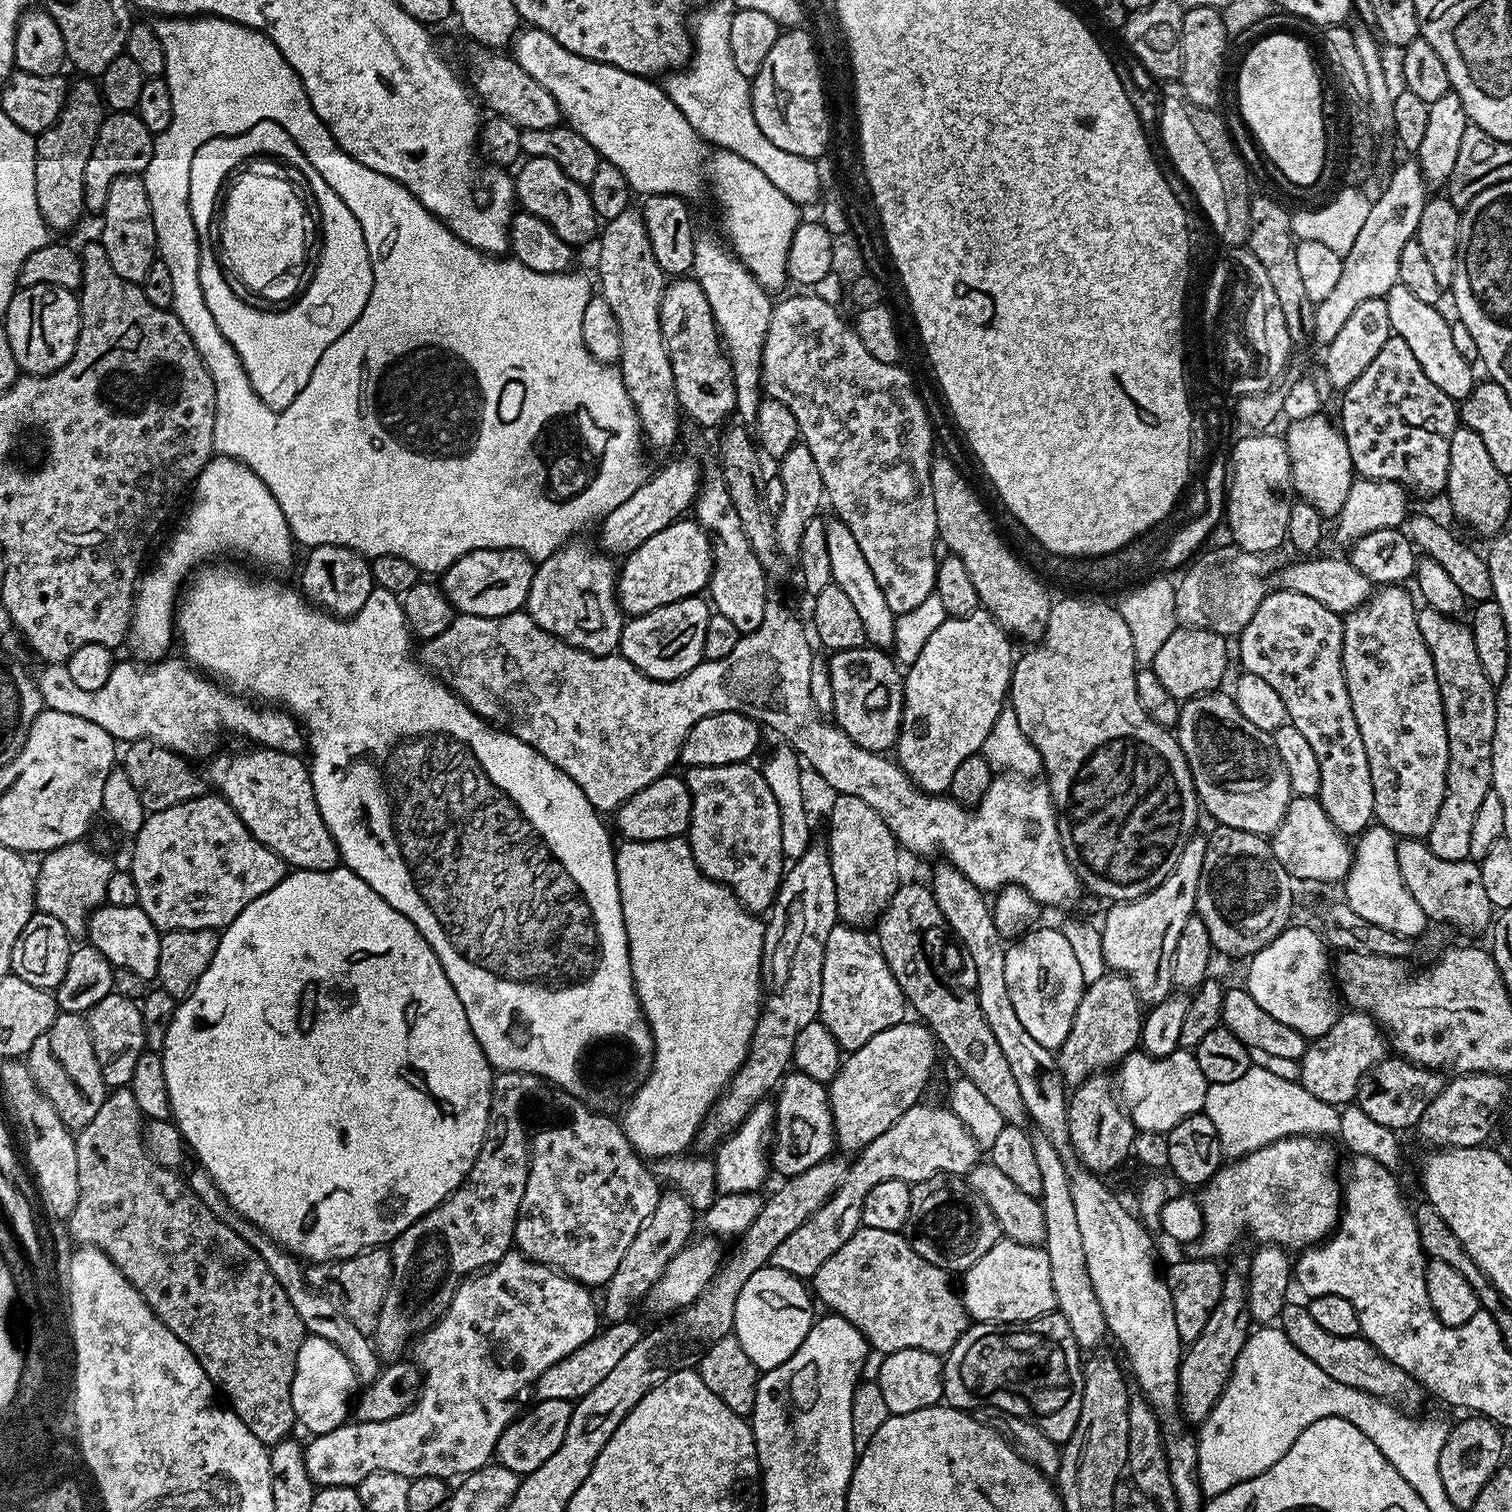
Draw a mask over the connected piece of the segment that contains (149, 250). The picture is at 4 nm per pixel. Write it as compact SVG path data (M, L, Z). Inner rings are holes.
M143 175L119 176L110 182L110 194L106 194L102 219L104 225L100 228L98 242L106 250L106 258L110 258L114 274L118 274L118 278L126 278L131 284L140 284L158 256L154 218Z

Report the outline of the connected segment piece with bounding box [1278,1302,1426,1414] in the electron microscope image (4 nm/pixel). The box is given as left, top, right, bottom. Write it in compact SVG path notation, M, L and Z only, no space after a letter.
M1295 1302L1285 1304L1280 1311L1278 1326L1284 1331L1286 1338L1290 1338L1290 1342L1298 1346L1298 1350L1302 1350L1302 1354L1306 1354L1306 1358L1310 1358L1310 1362L1318 1366L1318 1370L1326 1370L1326 1374L1330 1374L1334 1382L1342 1382L1344 1386L1354 1386L1358 1390L1374 1394L1409 1414L1419 1413L1420 1403L1426 1399L1420 1383L1406 1374L1406 1370L1394 1366L1394 1362L1386 1359L1363 1335L1338 1338L1338 1334L1326 1334L1326 1330L1322 1330L1322 1326L1318 1326L1318 1322L1310 1318L1307 1307Z

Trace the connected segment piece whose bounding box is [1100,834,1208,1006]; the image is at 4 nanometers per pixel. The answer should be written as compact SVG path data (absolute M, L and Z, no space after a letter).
M1193 835L1184 843L1172 871L1157 888L1137 900L1113 903L1109 907L1112 909L1104 916L1100 937L1105 965L1113 973L1128 977L1141 1005L1151 1006L1162 1002L1173 991L1174 946L1178 946L1178 937L1182 934L1182 926L1186 926L1186 918L1196 911L1198 878L1202 878L1202 858L1207 845L1203 835Z

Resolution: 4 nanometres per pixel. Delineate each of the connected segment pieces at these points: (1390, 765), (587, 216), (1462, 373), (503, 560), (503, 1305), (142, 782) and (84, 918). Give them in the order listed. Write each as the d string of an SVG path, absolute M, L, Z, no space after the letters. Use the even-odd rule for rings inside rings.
M1398 584L1377 587L1372 593L1371 600L1367 600L1356 612L1349 612L1343 617L1342 666L1350 702L1354 710L1354 718L1358 722L1358 734L1362 734L1362 746L1366 746L1366 758L1370 766L1370 782L1374 786L1375 819L1378 821L1379 827L1389 828L1393 836L1397 838L1419 840L1430 834L1430 826L1434 826L1434 818L1438 818L1438 810L1444 801L1446 770L1448 769L1448 739L1446 738L1446 714L1442 710L1442 694L1438 690L1438 674L1434 670L1434 658L1430 656L1426 638L1422 638L1422 630L1418 630L1417 601L1414 596L1414 601L1412 601L1412 596L1406 589L1407 587Z
M541 156L527 157L516 170L516 198L523 211L542 218L542 222L546 222L546 226L550 226L550 230L554 230L554 234L558 234L558 238L567 244L579 246L597 239L598 217L585 185L574 182L574 178L565 174L558 162Z
M1400 283L1393 286L1387 294L1388 309L1390 310L1390 326L1393 333L1402 337L1406 346L1410 346L1410 351L1414 358L1418 358L1418 366L1426 370L1426 378L1442 390L1451 400L1461 401L1472 393L1474 379L1472 380L1473 365L1454 347L1454 334L1452 324L1439 311L1435 304L1421 302L1417 296L1406 286Z
M479 548L467 552L442 573L442 587L446 598L457 613L465 616L498 618L521 611L528 603L530 582L536 564L522 550L513 548Z
M509 1250L497 1264L492 1264L489 1268L483 1269L457 1283L446 1307L441 1311L439 1320L427 1328L423 1334L416 1337L410 1348L410 1356L414 1361L415 1367L422 1373L422 1383L418 1388L418 1395L415 1404L407 1408L398 1418L390 1418L386 1422L345 1422L341 1428L336 1428L332 1432L327 1432L321 1436L313 1435L312 1441L307 1441L304 1457L306 1458L306 1470L313 1485L320 1488L333 1488L334 1486L346 1486L351 1488L362 1482L366 1474L374 1474L378 1470L390 1470L390 1474L402 1474L409 1478L417 1476L442 1476L445 1478L463 1478L470 1472L477 1472L485 1464L493 1459L498 1438L508 1429L508 1425L514 1419L511 1400L523 1390L524 1387L532 1386L536 1383L543 1372L550 1370L554 1362L566 1358L566 1354L574 1354L578 1346L582 1346L587 1340L592 1339L598 1331L596 1325L596 1316L598 1320L598 1304L592 1301L589 1285L580 1284L577 1280L571 1280L554 1268L546 1264L539 1264L529 1260L527 1256L521 1254L518 1250Z
M133 740L127 745L128 748L122 752L122 771L130 778L130 783L134 785L134 790L138 790L138 802L142 802L145 813L151 814L158 810L170 810L170 806L178 806L178 802L193 800L205 795L206 780L200 776L187 764L185 757L179 752L173 752L171 748L166 748L162 744L155 744L152 740Z
M76 841L45 853L34 876L37 911L58 918L73 938L87 933L88 918L94 909L106 902L107 883L116 871L116 865L108 857L97 854L86 845Z

